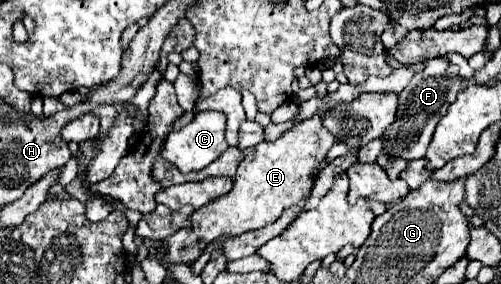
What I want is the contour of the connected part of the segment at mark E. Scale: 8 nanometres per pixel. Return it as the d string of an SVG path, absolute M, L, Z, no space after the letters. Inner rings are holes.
M321 114L297 124L275 142L257 144L253 154L243 158L237 166L231 192L195 210L191 214L191 228L181 228L173 236L157 242L149 250L149 258L159 252L159 246L165 246L167 252L161 258L161 264L193 264L217 238L233 238L241 236L243 232L273 224L285 208L309 196L313 188L313 168L325 160L325 154L333 144L335 138L321 126Z

